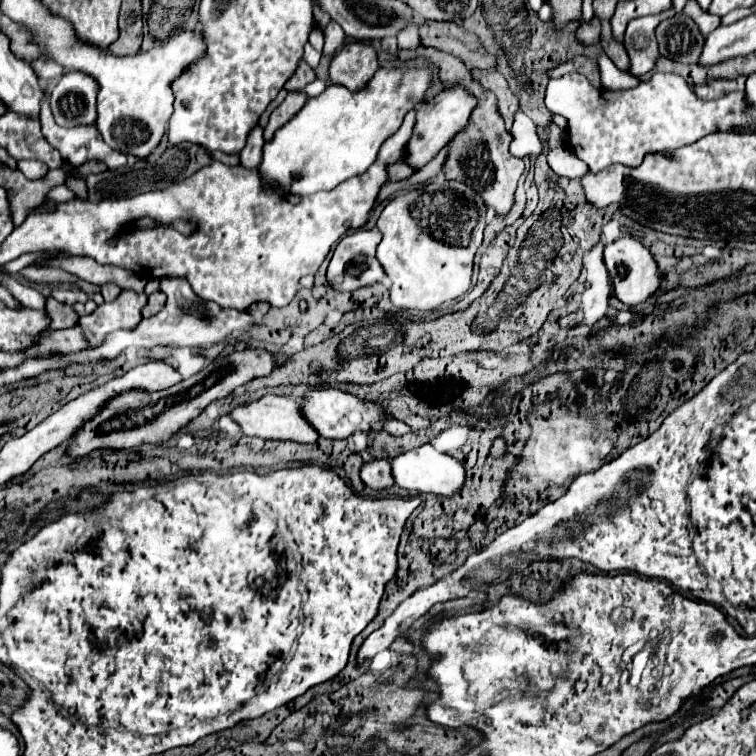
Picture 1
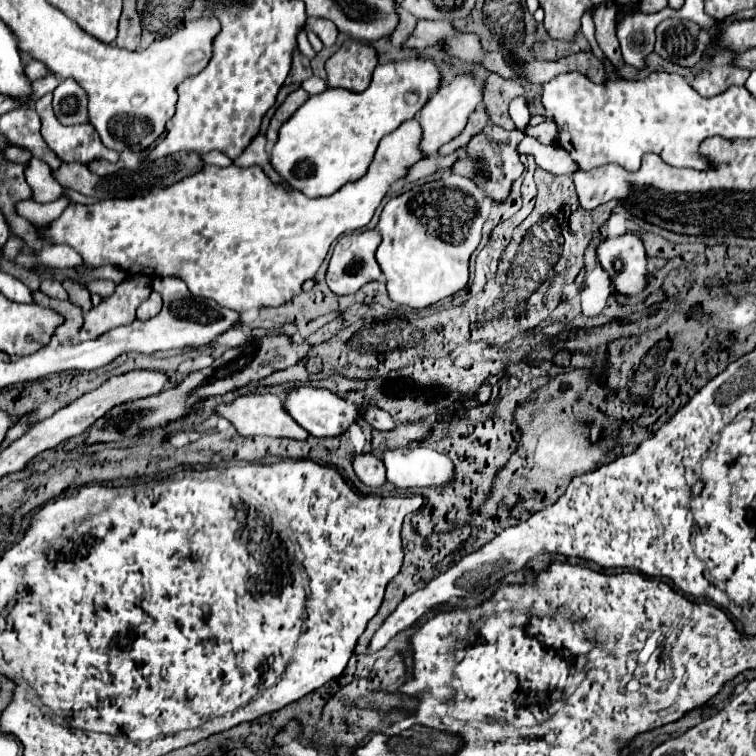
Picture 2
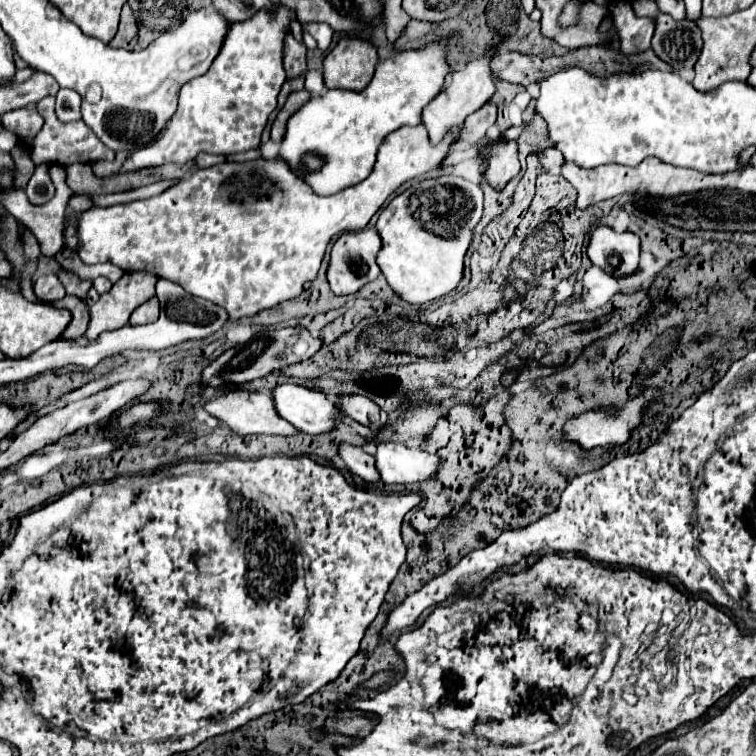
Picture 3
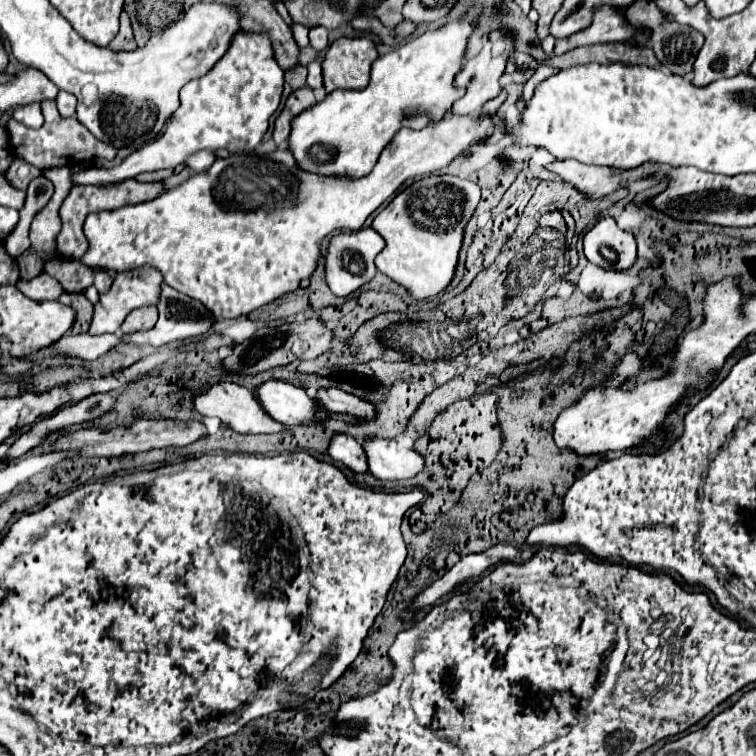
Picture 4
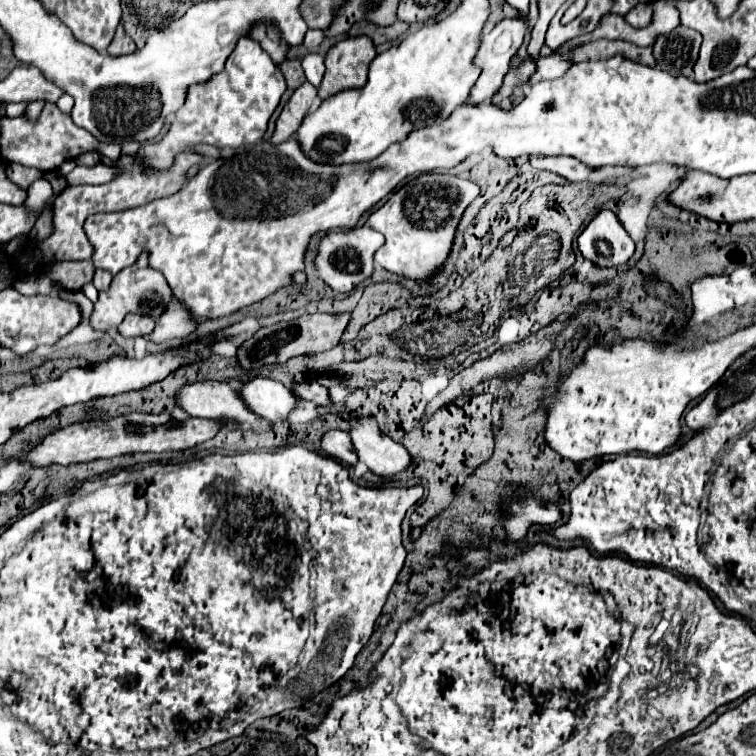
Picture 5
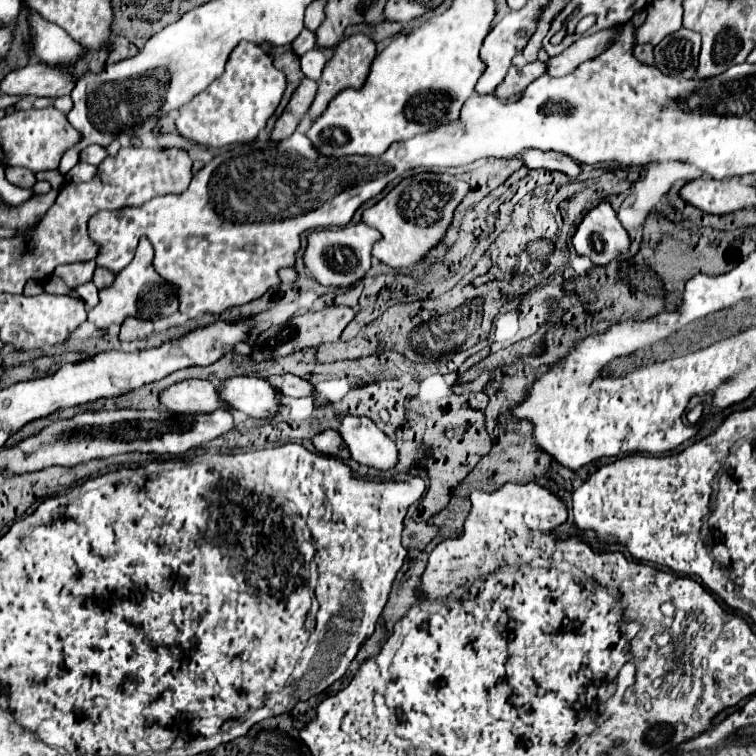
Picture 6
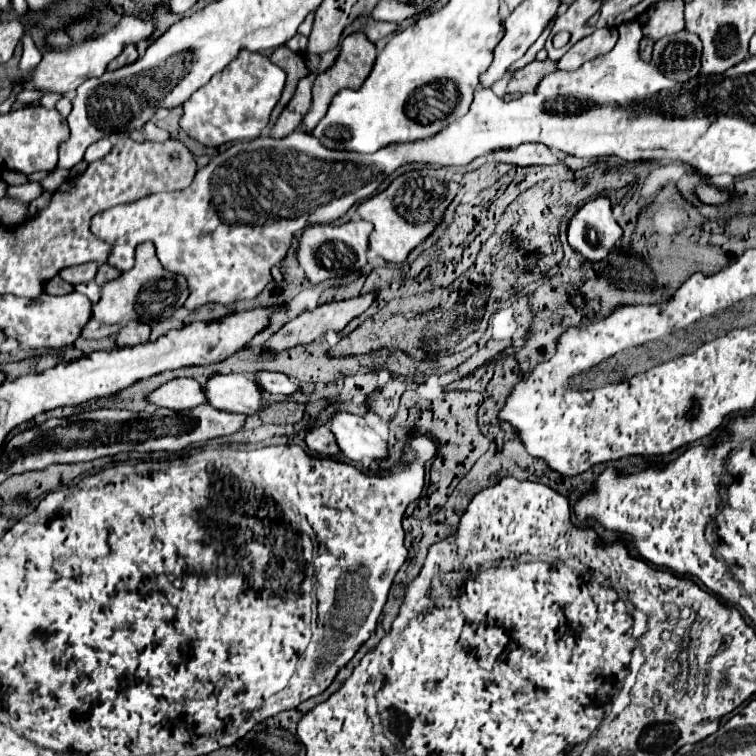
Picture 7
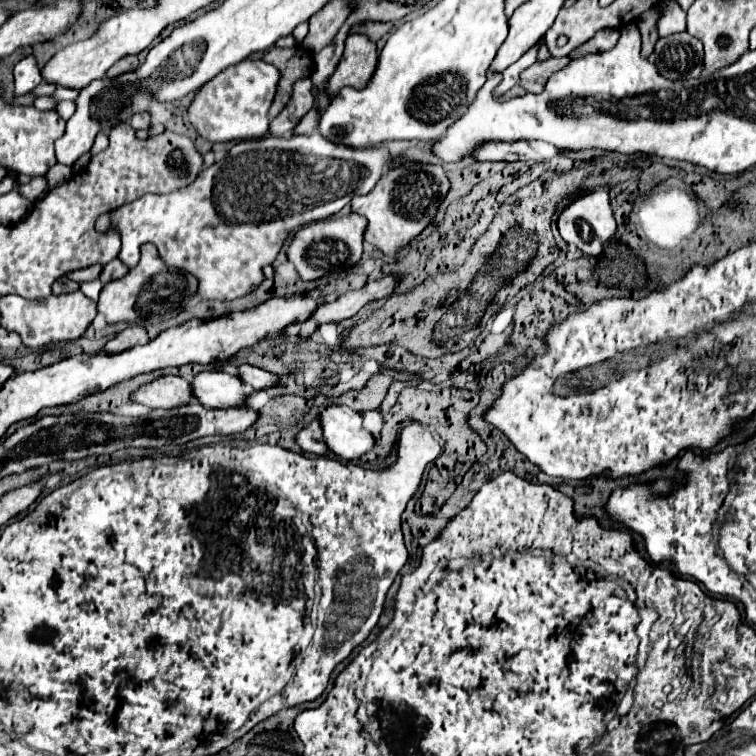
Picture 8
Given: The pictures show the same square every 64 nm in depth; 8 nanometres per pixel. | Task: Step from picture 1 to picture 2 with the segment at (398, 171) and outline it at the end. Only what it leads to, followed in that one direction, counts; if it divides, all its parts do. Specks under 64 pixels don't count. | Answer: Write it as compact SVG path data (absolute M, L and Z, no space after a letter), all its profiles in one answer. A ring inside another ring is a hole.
M432 156L432 158L424 158L422 162L416 162L416 166L412 166L404 178L404 182L416 182L420 178L426 178L430 174L436 172L436 166L446 166L450 168L452 164L452 156L448 158L438 158L438 156Z

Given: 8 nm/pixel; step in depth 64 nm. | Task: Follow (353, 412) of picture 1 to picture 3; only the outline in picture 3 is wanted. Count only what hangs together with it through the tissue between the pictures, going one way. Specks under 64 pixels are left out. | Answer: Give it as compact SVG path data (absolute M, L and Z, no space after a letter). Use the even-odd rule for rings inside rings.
M282 384L274 388L274 404L278 414L288 420L290 424L294 424L298 430L306 432L306 434L324 434L336 428L336 420L342 416L342 410L338 406L338 402L330 400L324 392L318 390L310 390L306 386L300 384Z

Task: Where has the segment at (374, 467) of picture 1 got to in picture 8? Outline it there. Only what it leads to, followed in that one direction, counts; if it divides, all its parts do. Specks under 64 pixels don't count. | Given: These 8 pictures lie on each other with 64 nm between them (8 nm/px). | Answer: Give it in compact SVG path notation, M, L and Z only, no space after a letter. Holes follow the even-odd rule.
M310 422L296 438L296 442L300 444L300 448L304 452L312 452L312 454L320 454L320 456L326 456L330 454L326 450L326 444L322 442L322 428L320 428L320 422Z

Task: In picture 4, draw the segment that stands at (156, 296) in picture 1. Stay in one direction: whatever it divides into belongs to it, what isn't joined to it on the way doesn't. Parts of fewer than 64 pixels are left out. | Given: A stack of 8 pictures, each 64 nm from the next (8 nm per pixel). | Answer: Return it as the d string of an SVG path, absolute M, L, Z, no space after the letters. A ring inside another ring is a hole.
M142 306L126 316L120 330L126 334L134 332L134 330L146 330L146 328L152 328L156 320L158 320L158 308L156 306Z

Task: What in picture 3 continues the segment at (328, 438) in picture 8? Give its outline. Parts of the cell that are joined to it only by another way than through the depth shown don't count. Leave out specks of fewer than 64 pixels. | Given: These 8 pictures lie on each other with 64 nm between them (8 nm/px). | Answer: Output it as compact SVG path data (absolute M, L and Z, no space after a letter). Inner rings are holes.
M378 444L376 466L384 484L414 484L430 480L442 466L436 454L404 444Z

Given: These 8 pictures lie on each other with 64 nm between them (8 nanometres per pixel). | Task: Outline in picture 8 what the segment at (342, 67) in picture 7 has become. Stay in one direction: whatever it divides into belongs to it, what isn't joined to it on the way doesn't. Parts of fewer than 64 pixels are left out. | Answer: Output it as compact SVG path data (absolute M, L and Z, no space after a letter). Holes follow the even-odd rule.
M350 34L346 38L346 48L340 58L340 64L336 66L334 74L326 80L326 94L330 94L332 98L346 86L352 88L366 86L376 70L376 62L378 62L376 44L370 42L368 36ZM316 100L316 106L300 120L294 134L312 134L316 130L316 126L318 126L318 100Z

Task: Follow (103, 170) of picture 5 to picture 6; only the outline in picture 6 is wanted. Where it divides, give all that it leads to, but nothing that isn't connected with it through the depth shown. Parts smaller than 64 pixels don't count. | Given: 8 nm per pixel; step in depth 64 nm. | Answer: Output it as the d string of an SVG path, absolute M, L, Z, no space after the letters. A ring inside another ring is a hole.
M78 162L70 172L68 172L68 180L70 182L90 182L96 176L96 166Z

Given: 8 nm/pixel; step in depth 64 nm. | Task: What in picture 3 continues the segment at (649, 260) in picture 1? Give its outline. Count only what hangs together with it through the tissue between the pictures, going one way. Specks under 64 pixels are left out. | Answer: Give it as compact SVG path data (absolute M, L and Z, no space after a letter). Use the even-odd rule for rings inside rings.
M606 226L596 228L588 244L588 256L610 276L630 276L638 272L640 238L634 232L618 234Z

